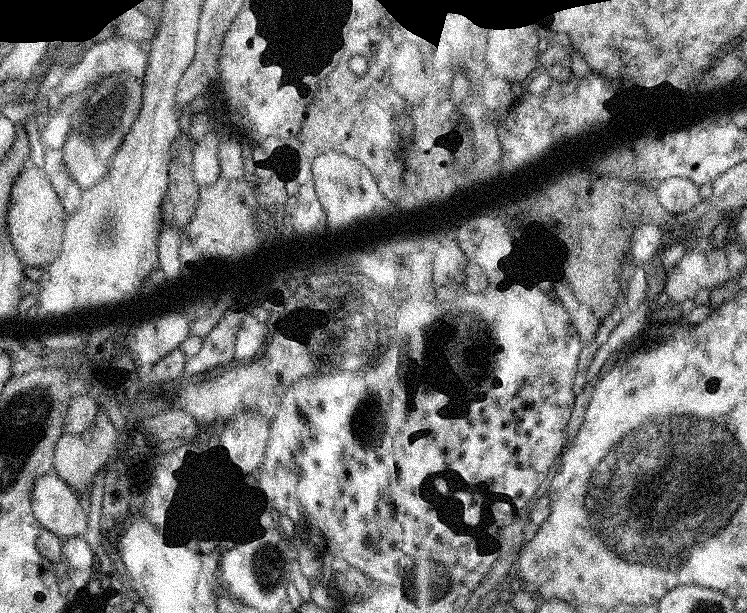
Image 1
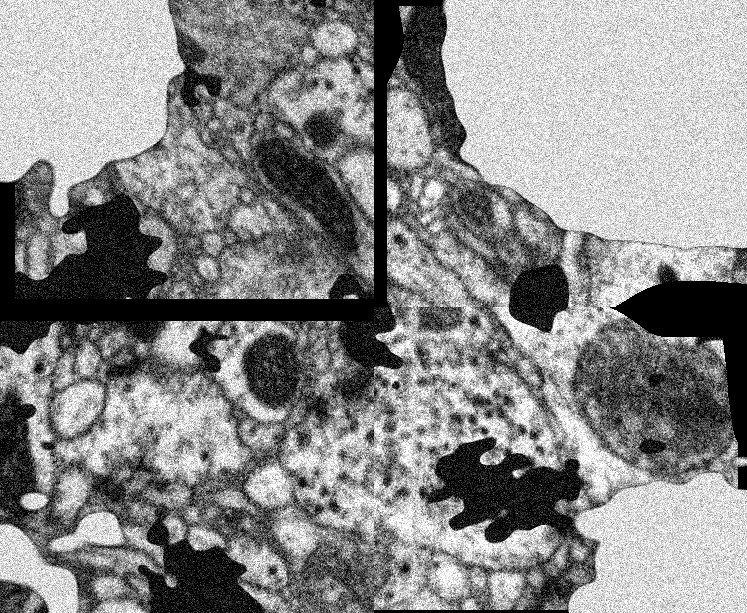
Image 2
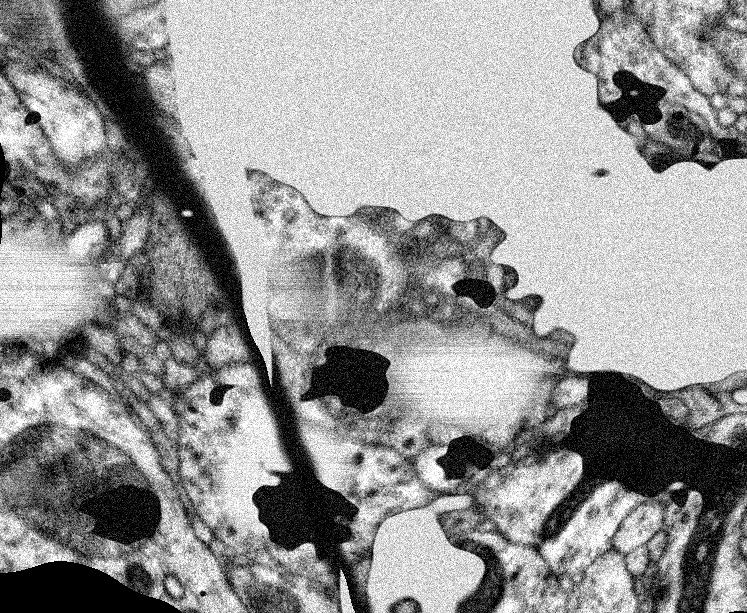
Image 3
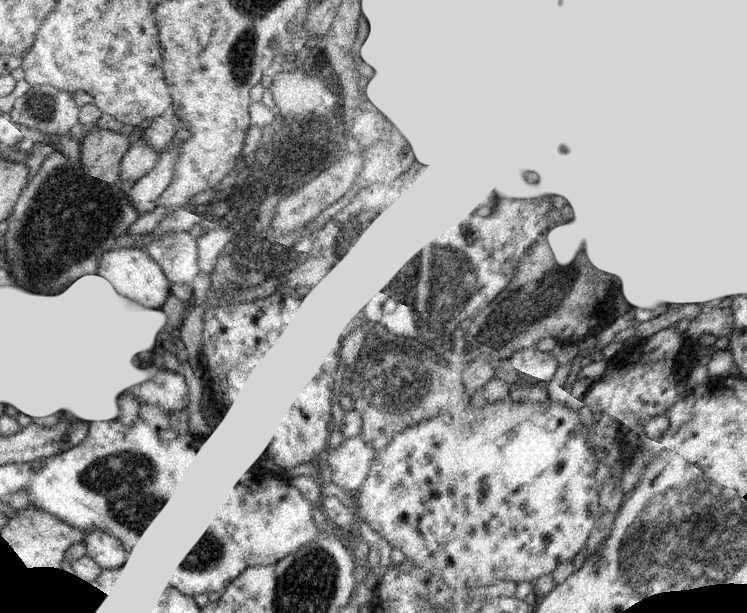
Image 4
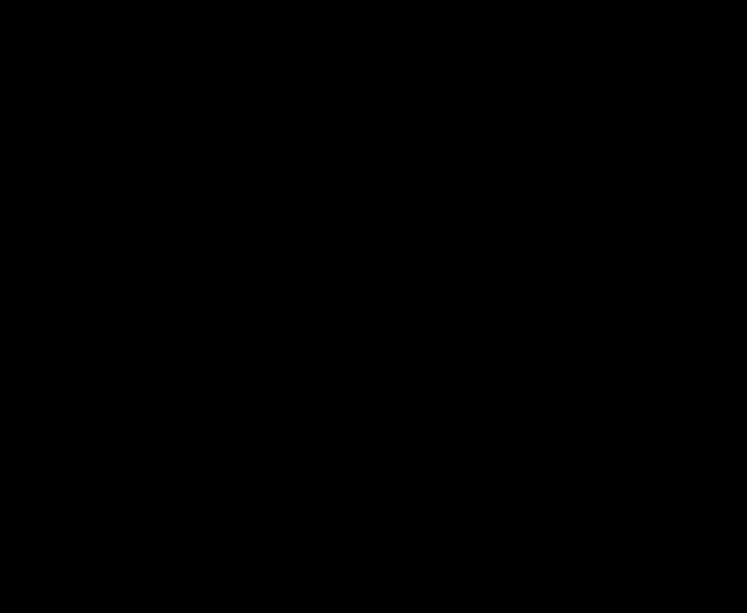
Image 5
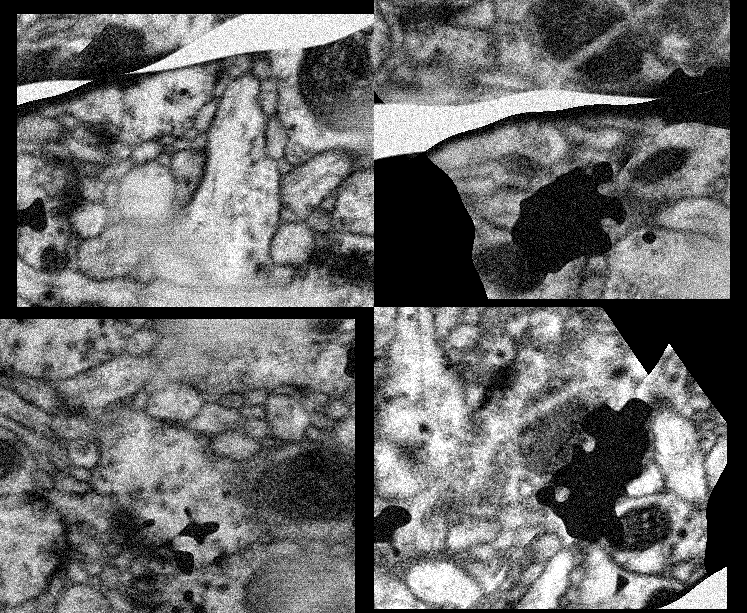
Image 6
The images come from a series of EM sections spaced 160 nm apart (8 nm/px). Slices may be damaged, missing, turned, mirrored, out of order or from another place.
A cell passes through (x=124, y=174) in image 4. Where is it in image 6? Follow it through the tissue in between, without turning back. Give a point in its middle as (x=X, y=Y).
(x=87, y=219)

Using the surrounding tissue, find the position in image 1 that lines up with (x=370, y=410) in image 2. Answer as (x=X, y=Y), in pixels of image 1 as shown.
(x=366, y=528)

